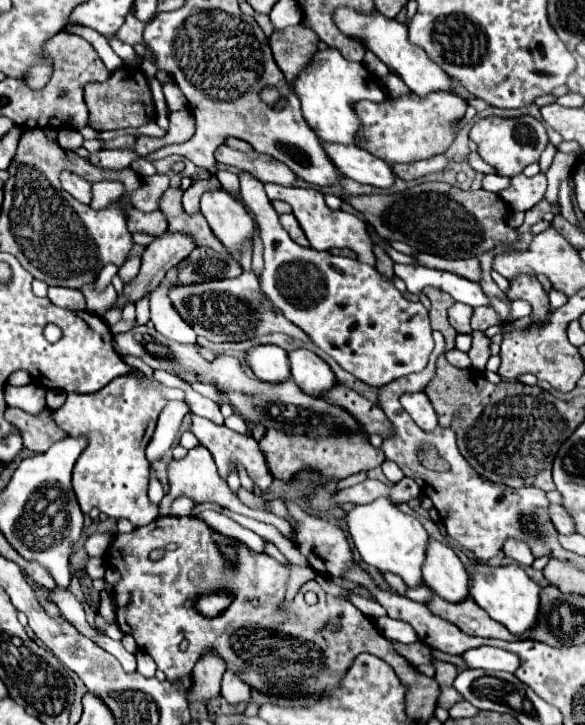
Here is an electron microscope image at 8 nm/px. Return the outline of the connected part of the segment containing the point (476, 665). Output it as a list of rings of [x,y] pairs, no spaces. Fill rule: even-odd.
[[[486,645],[464,651],[462,653],[462,661],[470,669],[508,671],[508,673],[514,673],[516,667],[520,665],[516,655],[512,655],[510,651],[504,651],[504,649],[498,649],[498,647],[486,647]]]

